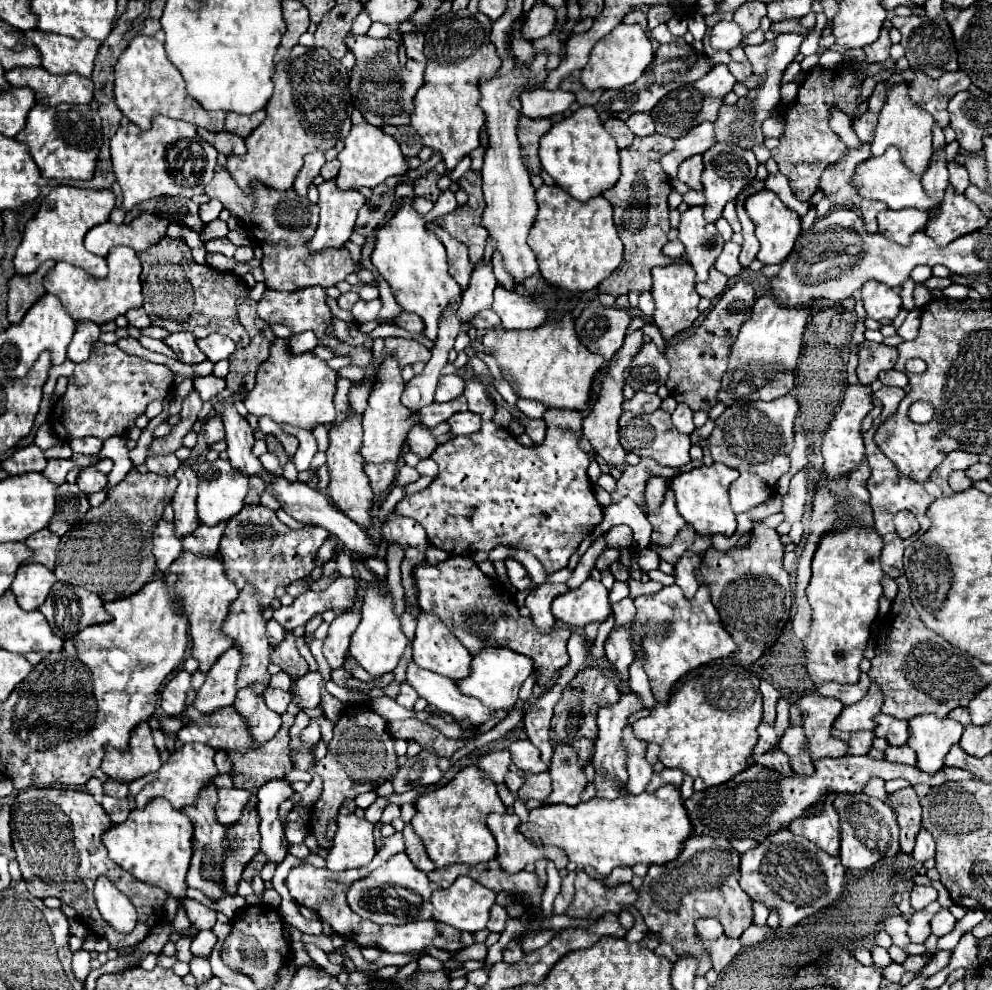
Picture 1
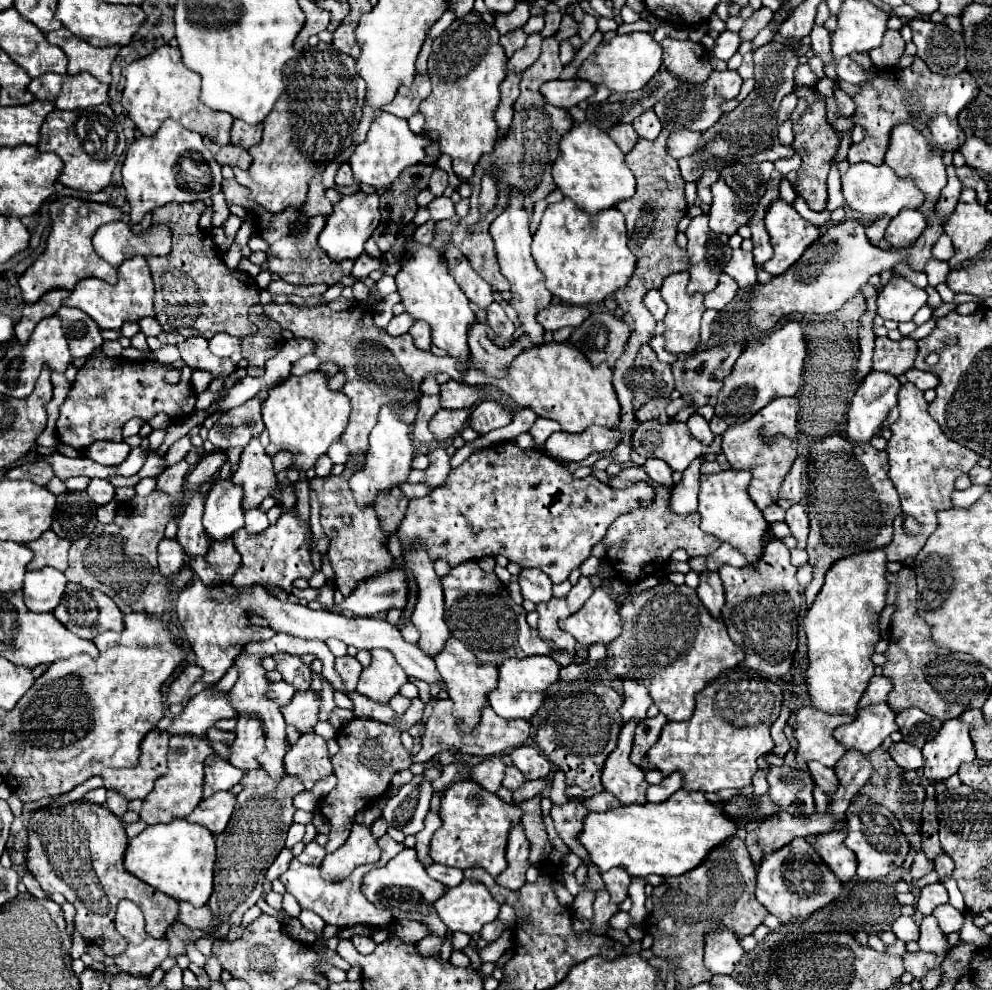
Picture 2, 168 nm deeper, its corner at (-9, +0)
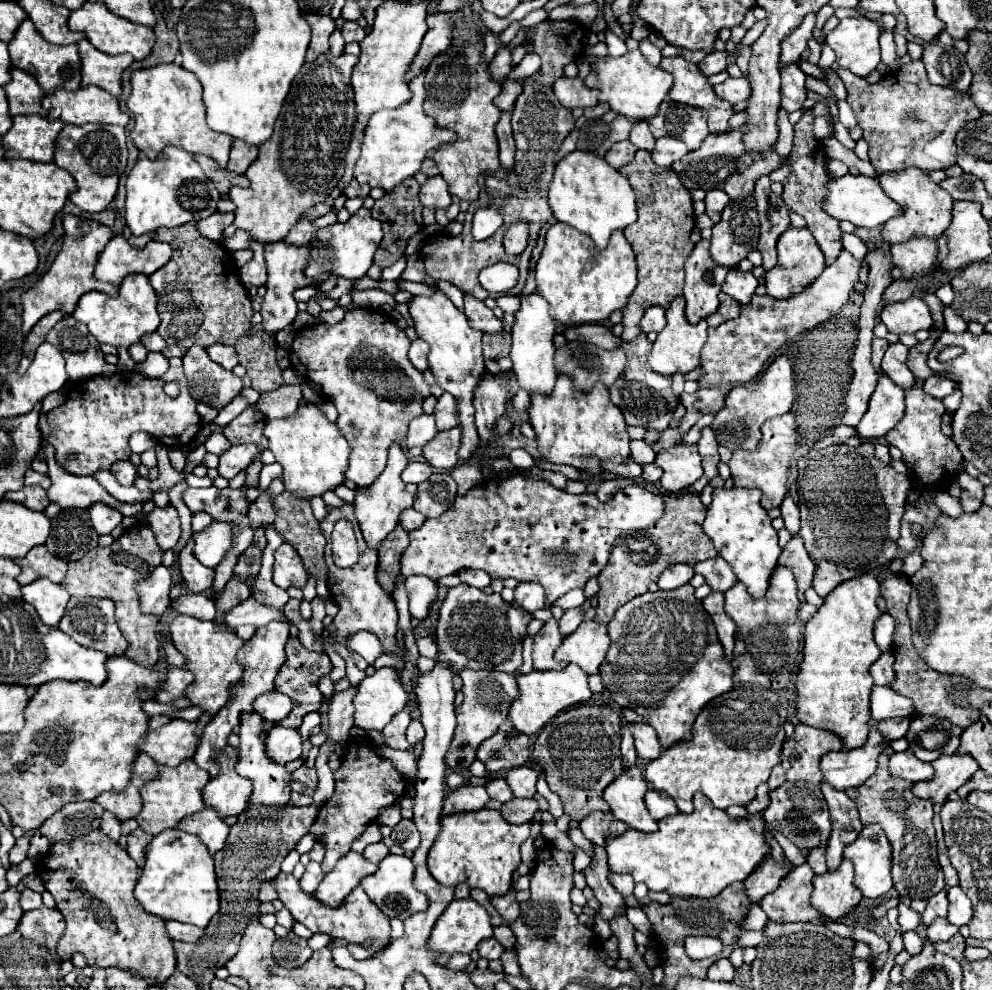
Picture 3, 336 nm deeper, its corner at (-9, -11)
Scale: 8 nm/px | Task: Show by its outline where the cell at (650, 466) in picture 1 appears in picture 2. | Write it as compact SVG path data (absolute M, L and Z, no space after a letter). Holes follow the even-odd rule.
M625 466L617 476L609 478L609 486L613 488L629 488L635 482L647 482L655 490L654 502L649 507L635 508L629 514L619 516L605 534L607 544L607 562L617 570L617 576L627 584L637 584L649 574L655 574L665 562L669 562L671 554L683 548L691 558L693 556L709 556L721 546L717 536L705 534L699 528L699 514L693 512L691 516L675 516L669 512L669 502L673 488L665 488L653 482L643 466Z

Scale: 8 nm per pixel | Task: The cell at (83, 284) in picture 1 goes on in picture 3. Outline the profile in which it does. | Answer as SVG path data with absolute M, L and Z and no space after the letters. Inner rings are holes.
M129 275L121 287L119 287L119 297L109 297L99 291L89 291L85 293L75 309L73 315L77 321L85 323L91 331L91 335L99 343L107 343L113 347L131 347L137 343L145 333L157 331L161 317L157 311L157 295L145 275Z

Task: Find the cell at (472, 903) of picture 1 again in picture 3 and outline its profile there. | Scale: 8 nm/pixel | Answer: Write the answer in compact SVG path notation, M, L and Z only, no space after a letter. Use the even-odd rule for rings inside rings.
M453 899L447 907L447 911L443 911L443 915L437 919L433 933L429 937L429 949L435 953L471 953L475 951L477 943L483 939L493 937L493 927L489 921L489 913L473 899Z

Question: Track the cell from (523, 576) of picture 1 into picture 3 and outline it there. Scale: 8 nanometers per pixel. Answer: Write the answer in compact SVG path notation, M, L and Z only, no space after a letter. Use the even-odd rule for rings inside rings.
M519 583L515 587L515 603L525 611L537 611L545 607L545 591L539 583Z

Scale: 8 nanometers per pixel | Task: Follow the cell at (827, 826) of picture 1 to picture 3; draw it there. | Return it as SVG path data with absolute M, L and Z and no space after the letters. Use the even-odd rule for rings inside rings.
M847 859L841 863L839 871L827 871L813 879L811 905L827 919L847 917L863 899L863 895L853 885L853 867Z

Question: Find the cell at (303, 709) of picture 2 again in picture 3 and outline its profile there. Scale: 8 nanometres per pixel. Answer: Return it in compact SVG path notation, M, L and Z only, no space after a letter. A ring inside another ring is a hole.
M275 725L265 741L265 751L267 757L273 759L275 763L289 763L301 757L303 751L303 743L301 743L301 735L299 729L285 729Z

